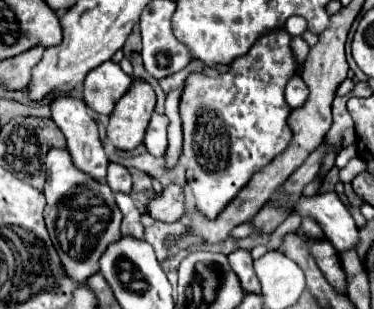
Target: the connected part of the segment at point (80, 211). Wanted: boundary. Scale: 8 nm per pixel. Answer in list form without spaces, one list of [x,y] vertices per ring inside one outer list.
[[[49,150],[47,160],[47,182],[45,182],[45,224],[53,246],[61,258],[61,266],[67,278],[83,282],[93,274],[99,274],[99,258],[109,244],[121,238],[121,210],[115,204],[113,192],[107,184],[93,182],[87,174],[81,174],[69,158],[67,150]]]

